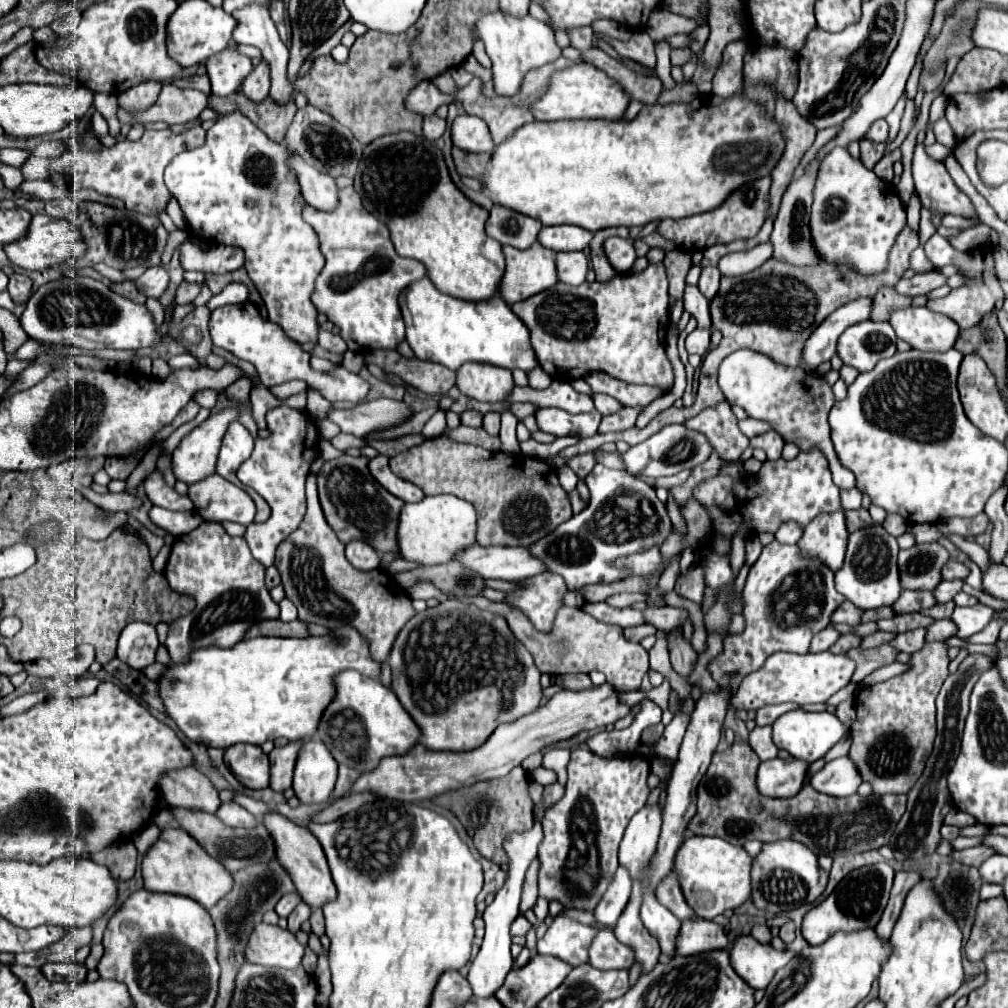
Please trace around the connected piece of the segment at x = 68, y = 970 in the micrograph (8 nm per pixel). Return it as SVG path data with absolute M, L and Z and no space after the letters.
M45 963L41 973L49 977L49 981L83 983L87 979L87 967L81 963Z

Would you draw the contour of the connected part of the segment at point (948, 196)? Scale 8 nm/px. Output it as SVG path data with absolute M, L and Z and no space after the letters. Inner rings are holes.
M923 147L919 149L913 155L913 179L915 189L921 197L921 205L931 213L961 215L965 219L979 223L971 199L959 187L955 187L955 181L947 173L945 165L941 161L927 157Z

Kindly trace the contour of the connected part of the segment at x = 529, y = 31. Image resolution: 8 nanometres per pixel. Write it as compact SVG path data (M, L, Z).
M501 11L489 13L489 15L481 17L481 21L477 23L477 31L479 31L479 37L485 43L487 55L493 63L491 71L493 71L493 85L495 85L497 95L505 95L505 97L517 95L525 73L529 73L531 69L537 69L545 63L551 63L561 55L561 49L555 43L553 29L547 23L543 23L531 15L517 19L517 17L507 17Z

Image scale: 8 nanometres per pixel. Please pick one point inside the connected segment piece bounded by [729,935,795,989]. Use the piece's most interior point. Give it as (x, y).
(756, 963)

